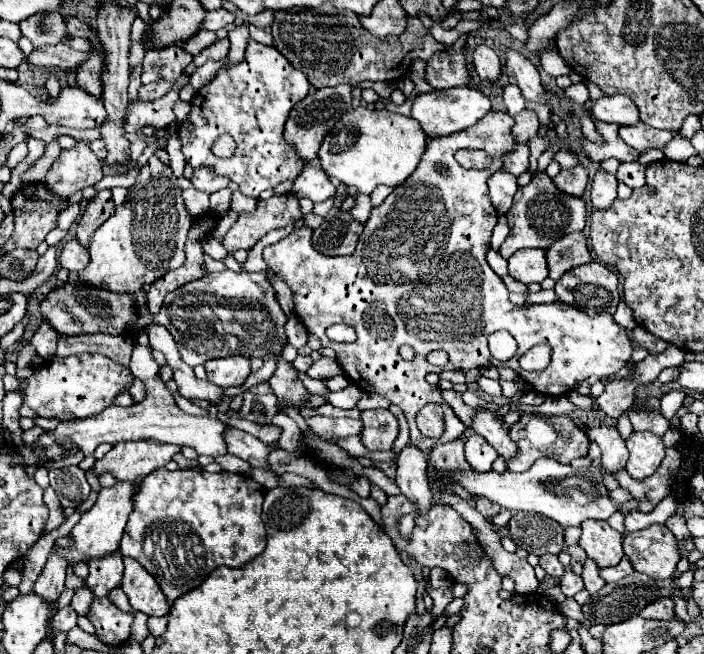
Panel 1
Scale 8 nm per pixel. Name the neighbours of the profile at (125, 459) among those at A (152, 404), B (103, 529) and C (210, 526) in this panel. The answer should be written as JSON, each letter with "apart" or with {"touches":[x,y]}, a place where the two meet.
{"A":{"touches":[149,439]},"B":{"touches":[126,481]},"C":{"touches":[150,471]}}

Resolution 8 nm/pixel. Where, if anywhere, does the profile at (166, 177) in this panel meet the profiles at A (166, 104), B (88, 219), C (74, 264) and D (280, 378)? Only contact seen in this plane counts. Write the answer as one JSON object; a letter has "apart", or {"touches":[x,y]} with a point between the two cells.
{"A":"apart","B":{"touches":[101,225]},"C":{"touches":[88,261]},"D":"apart"}

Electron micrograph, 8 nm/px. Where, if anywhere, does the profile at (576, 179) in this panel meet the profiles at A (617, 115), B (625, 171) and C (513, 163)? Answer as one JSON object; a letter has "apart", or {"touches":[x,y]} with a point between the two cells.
{"A":"apart","B":"apart","C":"apart"}

